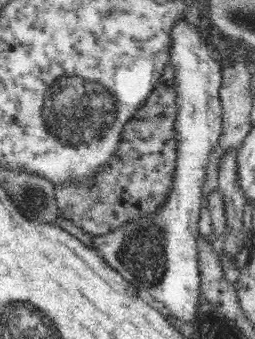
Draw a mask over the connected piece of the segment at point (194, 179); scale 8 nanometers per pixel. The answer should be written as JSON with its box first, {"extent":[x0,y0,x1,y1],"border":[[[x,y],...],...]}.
{"extent":[96,19,224,321],"border":[[[180,19],[172,29],[172,47],[170,47],[170,59],[174,67],[174,93],[176,93],[176,107],[178,117],[174,121],[176,129],[176,175],[172,181],[172,189],[168,191],[166,203],[156,209],[156,213],[138,217],[134,221],[128,221],[128,225],[120,225],[112,233],[104,237],[96,237],[96,249],[100,255],[108,261],[110,267],[114,267],[126,281],[130,281],[140,291],[148,291],[158,303],[164,303],[164,307],[182,321],[192,321],[200,303],[200,265],[198,265],[198,243],[200,243],[200,209],[202,199],[206,197],[206,181],[208,181],[208,167],[212,165],[212,151],[220,147],[220,135],[224,129],[222,121],[222,99],[220,99],[220,87],[222,87],[222,73],[224,63],[216,63],[212,57],[212,51],[208,49],[206,41],[200,39],[198,29],[192,29],[190,25]]]}

